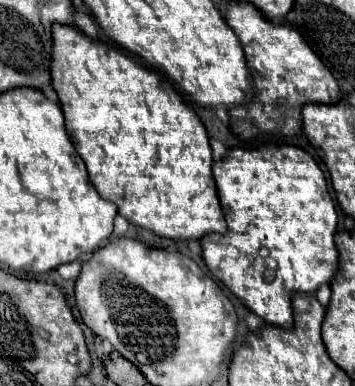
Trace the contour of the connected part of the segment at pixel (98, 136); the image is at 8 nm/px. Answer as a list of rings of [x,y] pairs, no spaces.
[[[52,24],[52,86],[58,94],[68,136],[86,162],[90,182],[104,200],[118,206],[118,214],[136,226],[174,240],[200,240],[210,232],[226,232],[216,182],[212,176],[212,148],[196,112],[182,100],[164,74],[152,72],[104,40],[92,40],[76,26]]]

